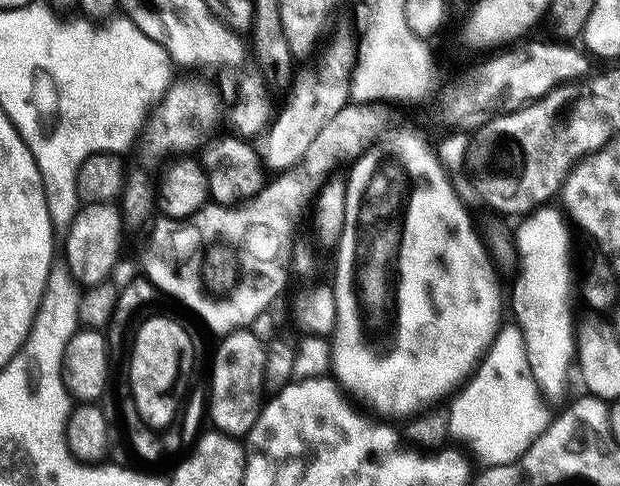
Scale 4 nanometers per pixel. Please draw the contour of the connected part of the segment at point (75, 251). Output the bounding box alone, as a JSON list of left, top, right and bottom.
[61,202,125,286]

